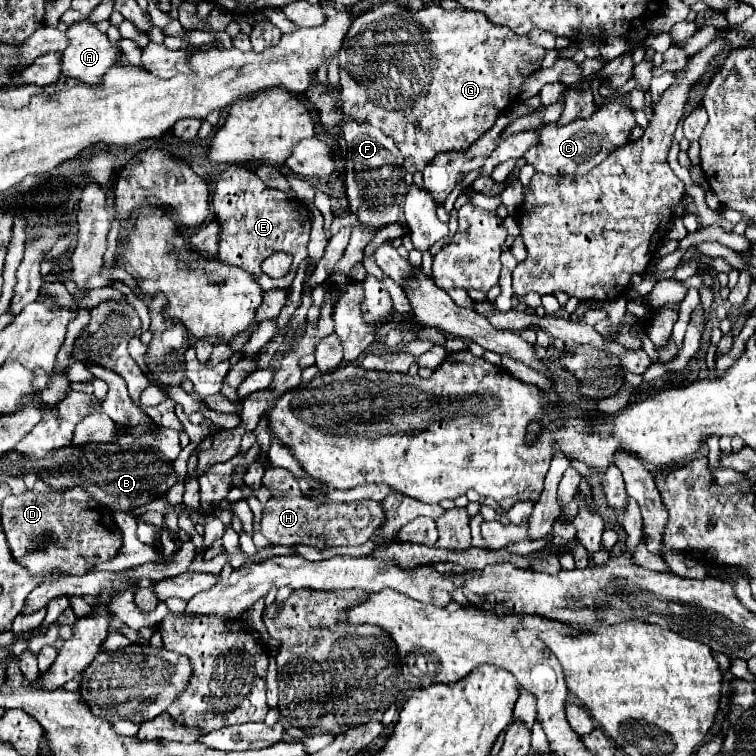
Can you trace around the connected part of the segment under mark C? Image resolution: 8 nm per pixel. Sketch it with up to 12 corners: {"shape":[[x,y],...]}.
{"shape":[[619,102],[565,126],[543,124],[525,152],[535,172],[587,174],[629,142]]}

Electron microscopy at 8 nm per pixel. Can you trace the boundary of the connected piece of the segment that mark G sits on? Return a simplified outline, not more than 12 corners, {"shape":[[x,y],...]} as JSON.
{"shape":[[485,14],[353,20],[343,114],[407,172],[463,152],[545,48]]}

